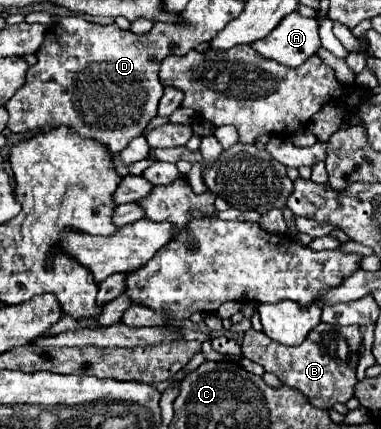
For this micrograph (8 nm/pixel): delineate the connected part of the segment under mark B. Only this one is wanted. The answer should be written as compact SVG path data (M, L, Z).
M319 324L311 330L307 340L301 346L283 346L275 340L269 340L267 334L249 330L243 338L243 356L261 364L265 372L273 372L285 386L297 388L299 392L307 394L307 400L317 408L329 410L335 402L345 404L353 396L353 388L357 384L357 362L359 362L359 346L363 342L361 328L355 326L331 326Z

